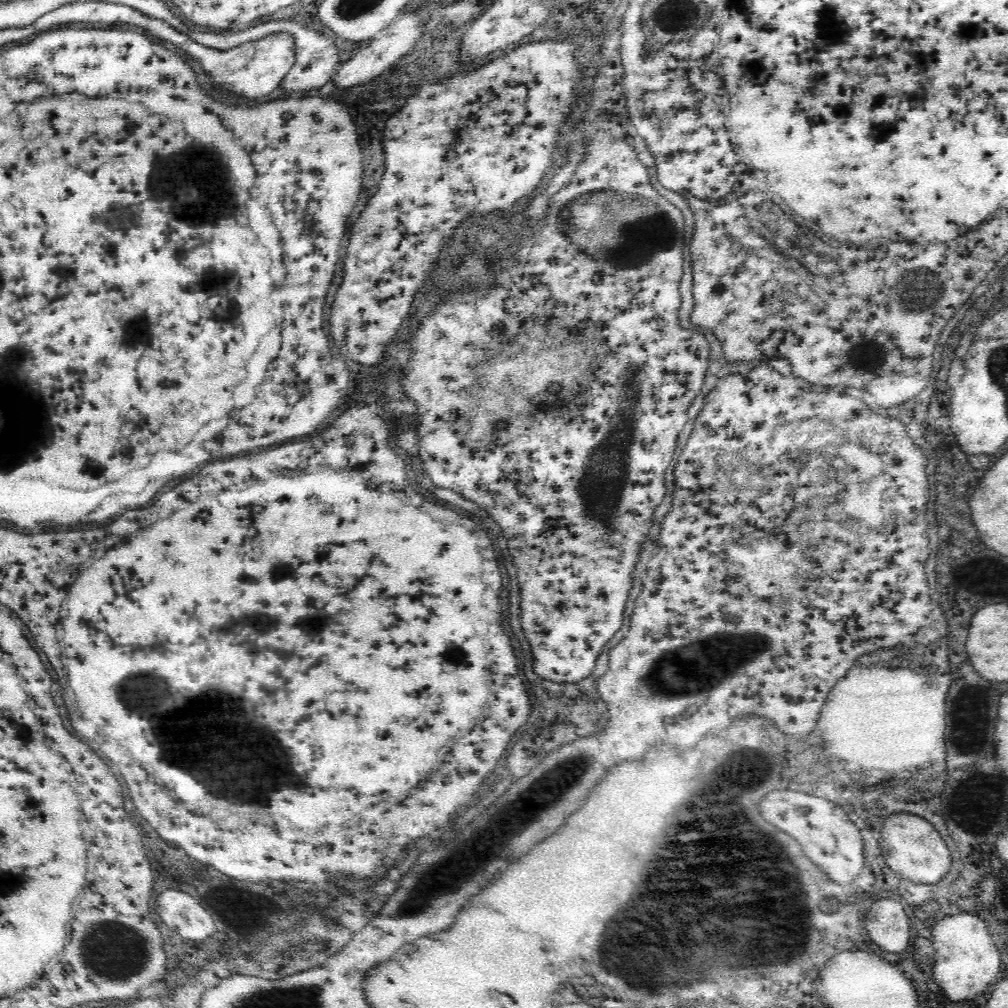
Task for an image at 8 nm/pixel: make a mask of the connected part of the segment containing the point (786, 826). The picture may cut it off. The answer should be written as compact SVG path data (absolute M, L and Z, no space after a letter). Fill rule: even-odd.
M778 790L768 794L760 808L768 822L772 822L776 828L788 832L796 842L800 842L804 856L810 858L810 862L814 862L832 882L846 886L860 876L866 860L864 838L860 834L860 828L846 816L840 806L824 798Z

